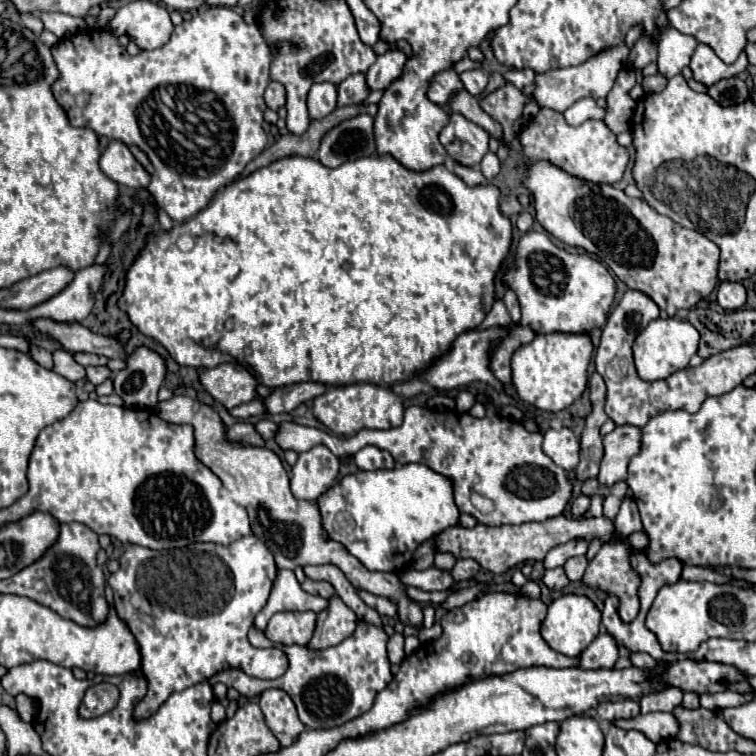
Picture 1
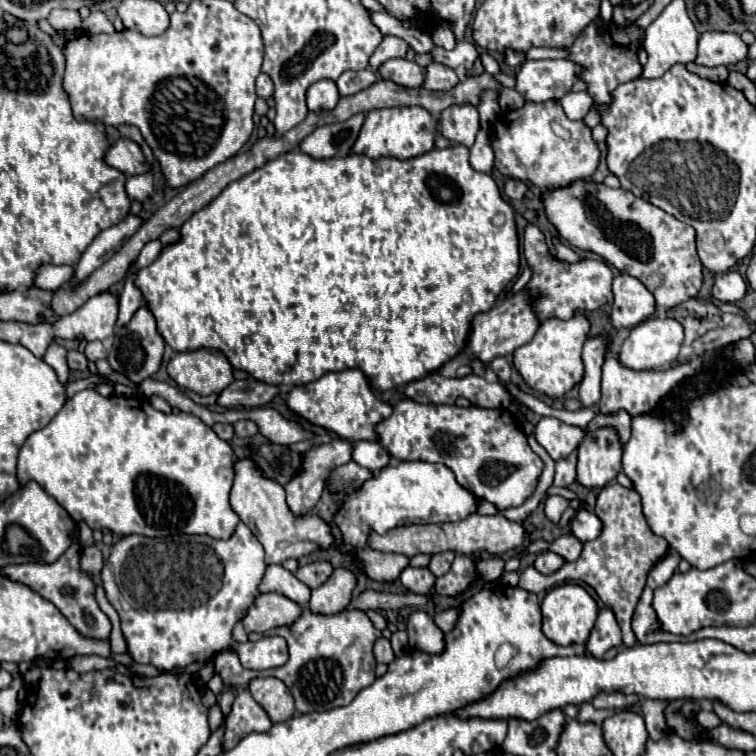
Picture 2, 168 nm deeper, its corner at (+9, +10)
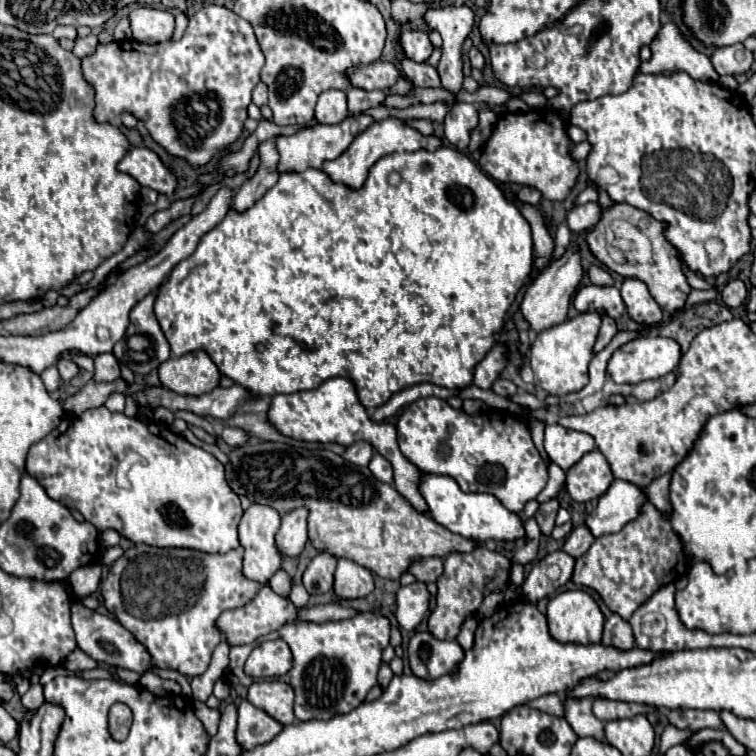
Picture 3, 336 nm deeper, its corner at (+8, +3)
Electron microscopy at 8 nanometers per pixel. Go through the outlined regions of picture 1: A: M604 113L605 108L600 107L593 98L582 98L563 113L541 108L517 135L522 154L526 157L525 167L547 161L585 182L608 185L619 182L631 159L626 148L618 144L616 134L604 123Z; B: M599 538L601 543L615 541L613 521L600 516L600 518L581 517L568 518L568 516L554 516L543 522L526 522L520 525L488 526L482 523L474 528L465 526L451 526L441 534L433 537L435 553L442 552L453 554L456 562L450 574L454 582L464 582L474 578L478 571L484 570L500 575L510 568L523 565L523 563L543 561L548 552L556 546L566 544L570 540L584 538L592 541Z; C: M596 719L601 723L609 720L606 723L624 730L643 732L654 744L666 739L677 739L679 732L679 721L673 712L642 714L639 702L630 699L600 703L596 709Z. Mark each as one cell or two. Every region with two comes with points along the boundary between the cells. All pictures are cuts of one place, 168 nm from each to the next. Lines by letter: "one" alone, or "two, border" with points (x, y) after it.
A: two, border (563, 113), (563, 118), (575, 126), (587, 119), (601, 118)
B: two, border (456, 561), (461, 558), (471, 558), (481, 567)
C: two, border (641, 713), (632, 717), (618, 718), (611, 723)

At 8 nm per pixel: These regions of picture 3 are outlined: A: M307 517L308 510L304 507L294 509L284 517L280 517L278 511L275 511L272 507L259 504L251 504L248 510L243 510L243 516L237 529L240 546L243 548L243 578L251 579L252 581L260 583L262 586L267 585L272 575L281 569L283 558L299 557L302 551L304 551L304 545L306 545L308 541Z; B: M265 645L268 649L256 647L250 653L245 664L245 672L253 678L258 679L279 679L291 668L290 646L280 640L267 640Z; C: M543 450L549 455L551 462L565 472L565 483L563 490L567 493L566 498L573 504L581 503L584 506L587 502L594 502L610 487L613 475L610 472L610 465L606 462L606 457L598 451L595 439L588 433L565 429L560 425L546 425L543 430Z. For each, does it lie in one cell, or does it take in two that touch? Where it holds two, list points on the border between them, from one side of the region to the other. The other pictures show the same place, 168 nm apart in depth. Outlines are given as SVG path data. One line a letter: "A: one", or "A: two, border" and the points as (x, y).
A: two, border (281, 517), (280, 524), (274, 535), (274, 546), (283, 557)
B: one
C: two, border (596, 448), (586, 452), (564, 471)

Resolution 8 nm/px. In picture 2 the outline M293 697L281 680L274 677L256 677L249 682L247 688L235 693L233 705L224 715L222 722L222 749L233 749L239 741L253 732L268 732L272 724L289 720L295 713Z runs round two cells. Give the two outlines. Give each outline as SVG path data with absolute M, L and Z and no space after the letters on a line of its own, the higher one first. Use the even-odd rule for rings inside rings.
M253 678L247 689L265 710L272 724L285 722L297 712L289 689L278 678Z
M247 688L235 693L233 705L222 722L223 751L235 748L248 734L268 732L271 725L271 719Z

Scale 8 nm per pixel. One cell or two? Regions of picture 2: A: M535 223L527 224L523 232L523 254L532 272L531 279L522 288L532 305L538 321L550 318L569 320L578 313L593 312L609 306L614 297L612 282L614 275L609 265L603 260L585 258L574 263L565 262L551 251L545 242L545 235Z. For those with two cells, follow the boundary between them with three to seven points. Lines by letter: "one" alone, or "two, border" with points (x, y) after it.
A: one

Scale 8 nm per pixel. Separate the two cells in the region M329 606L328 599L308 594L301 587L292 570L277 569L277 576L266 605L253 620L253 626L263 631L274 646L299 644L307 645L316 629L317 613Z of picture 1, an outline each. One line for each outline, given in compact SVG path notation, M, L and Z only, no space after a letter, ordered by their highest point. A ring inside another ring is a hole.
M277 569L277 576L268 601L254 618L253 626L256 630L263 631L270 618L278 612L312 611L318 613L328 606L328 599L304 591L292 570Z
M284 611L270 618L263 634L274 646L307 645L316 629L317 613L312 611Z

